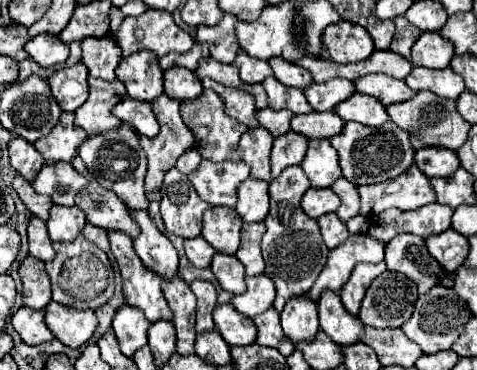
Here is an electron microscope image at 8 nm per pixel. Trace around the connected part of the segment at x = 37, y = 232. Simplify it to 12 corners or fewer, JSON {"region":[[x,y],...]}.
{"region":[[29,220],[29,254],[43,262],[55,258],[45,222]]}

